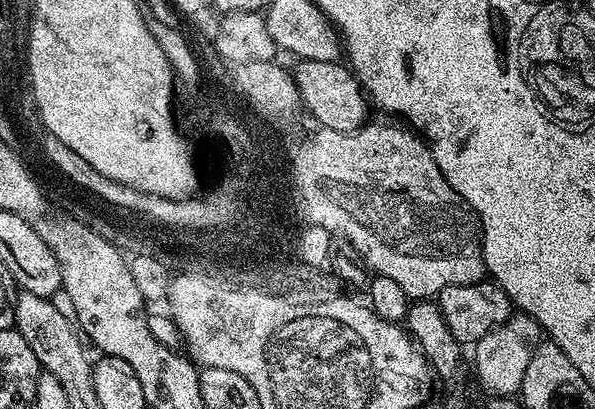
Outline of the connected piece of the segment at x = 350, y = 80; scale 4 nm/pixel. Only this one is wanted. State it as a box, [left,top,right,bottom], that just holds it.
[292,60,368,133]

